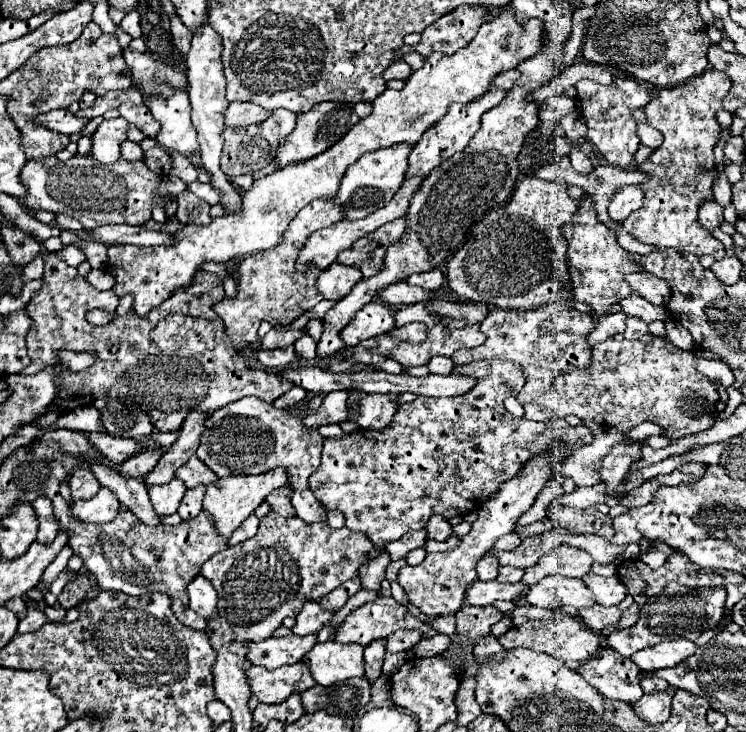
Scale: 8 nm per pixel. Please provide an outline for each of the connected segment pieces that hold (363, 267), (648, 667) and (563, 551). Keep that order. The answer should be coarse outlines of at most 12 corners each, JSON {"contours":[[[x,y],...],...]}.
{"contours":[[[397,218],[359,238],[339,254],[365,278],[385,266],[385,248],[401,240],[407,224]],[[665,640],[631,656],[641,672],[673,668],[695,652],[689,640]],[[563,544],[527,568],[533,586],[551,574],[583,578],[593,558]]]}

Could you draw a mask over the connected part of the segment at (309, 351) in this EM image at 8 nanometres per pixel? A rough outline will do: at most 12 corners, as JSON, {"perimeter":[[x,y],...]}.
{"perimeter":[[305,334],[295,342],[295,352],[303,360],[315,358],[315,340]]}

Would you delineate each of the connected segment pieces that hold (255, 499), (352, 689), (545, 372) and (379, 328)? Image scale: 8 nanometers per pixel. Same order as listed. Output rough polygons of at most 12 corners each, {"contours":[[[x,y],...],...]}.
{"contours":[[[285,468],[207,484],[203,508],[229,538],[273,490]],[[365,678],[329,688],[313,686],[301,698],[307,712],[355,716],[371,698]],[[567,302],[493,308],[469,364],[519,363],[529,404],[561,372],[589,366],[595,318]],[[375,298],[353,316],[339,336],[353,348],[387,334],[391,312]]]}

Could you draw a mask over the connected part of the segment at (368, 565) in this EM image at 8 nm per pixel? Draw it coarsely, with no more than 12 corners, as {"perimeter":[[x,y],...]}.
{"perimeter":[[381,550],[377,558],[361,564],[365,590],[381,590],[385,568],[391,562]]}

